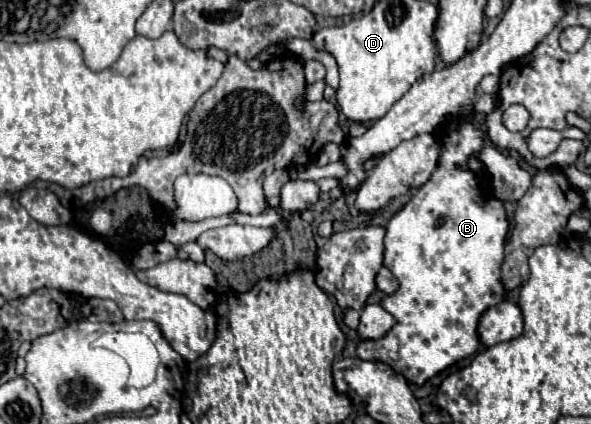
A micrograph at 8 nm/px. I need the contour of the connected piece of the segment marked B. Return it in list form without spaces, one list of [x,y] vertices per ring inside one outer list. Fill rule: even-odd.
[[[454,121],[442,133],[442,153],[438,169],[432,173],[428,183],[424,183],[418,193],[400,209],[390,223],[386,225],[384,237],[384,265],[398,279],[400,289],[382,299],[382,307],[392,313],[398,321],[382,339],[360,341],[356,353],[364,361],[384,361],[396,373],[404,375],[412,383],[424,383],[442,369],[450,367],[458,359],[470,357],[480,347],[478,341],[478,319],[490,307],[500,303],[506,297],[504,285],[500,283],[500,259],[504,257],[504,243],[508,233],[508,219],[504,205],[486,197],[486,187],[476,185],[476,173],[464,171],[460,165],[472,157],[474,151],[484,147],[482,131],[464,121]],[[444,217],[444,223],[438,225],[436,219]]]

